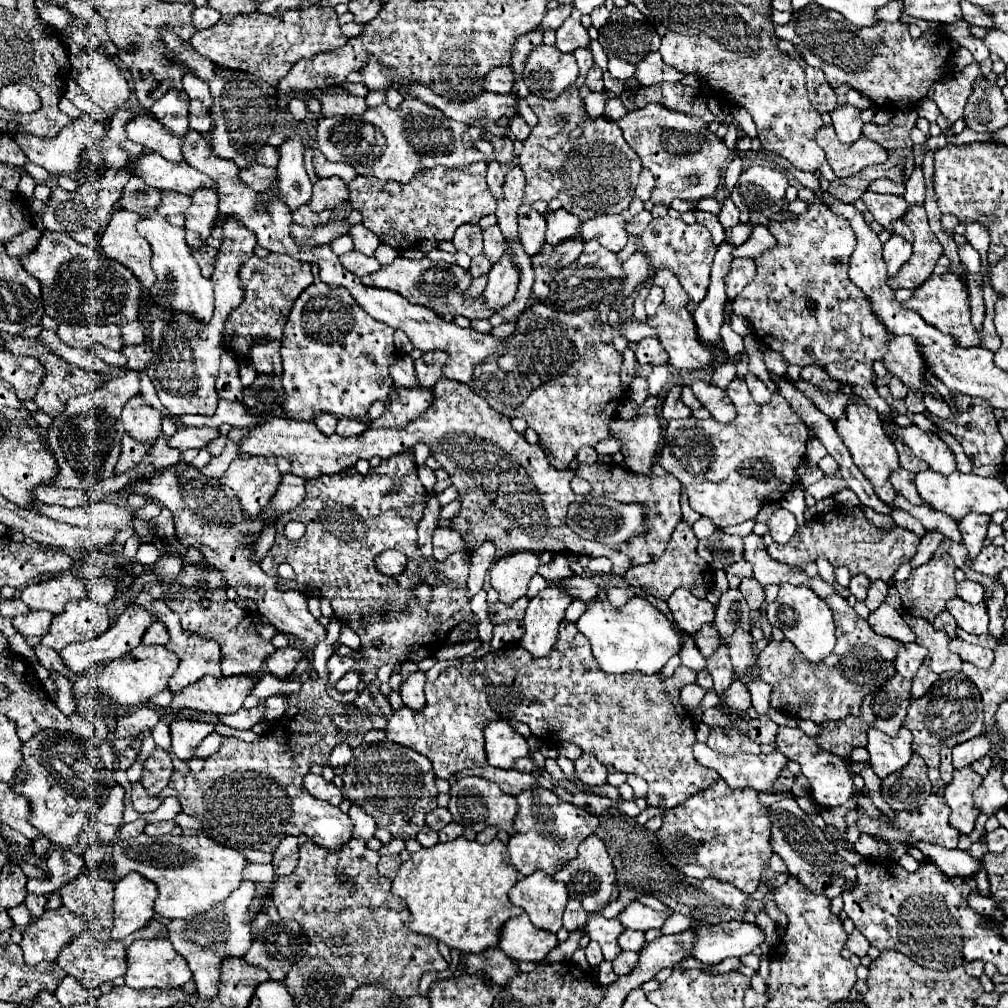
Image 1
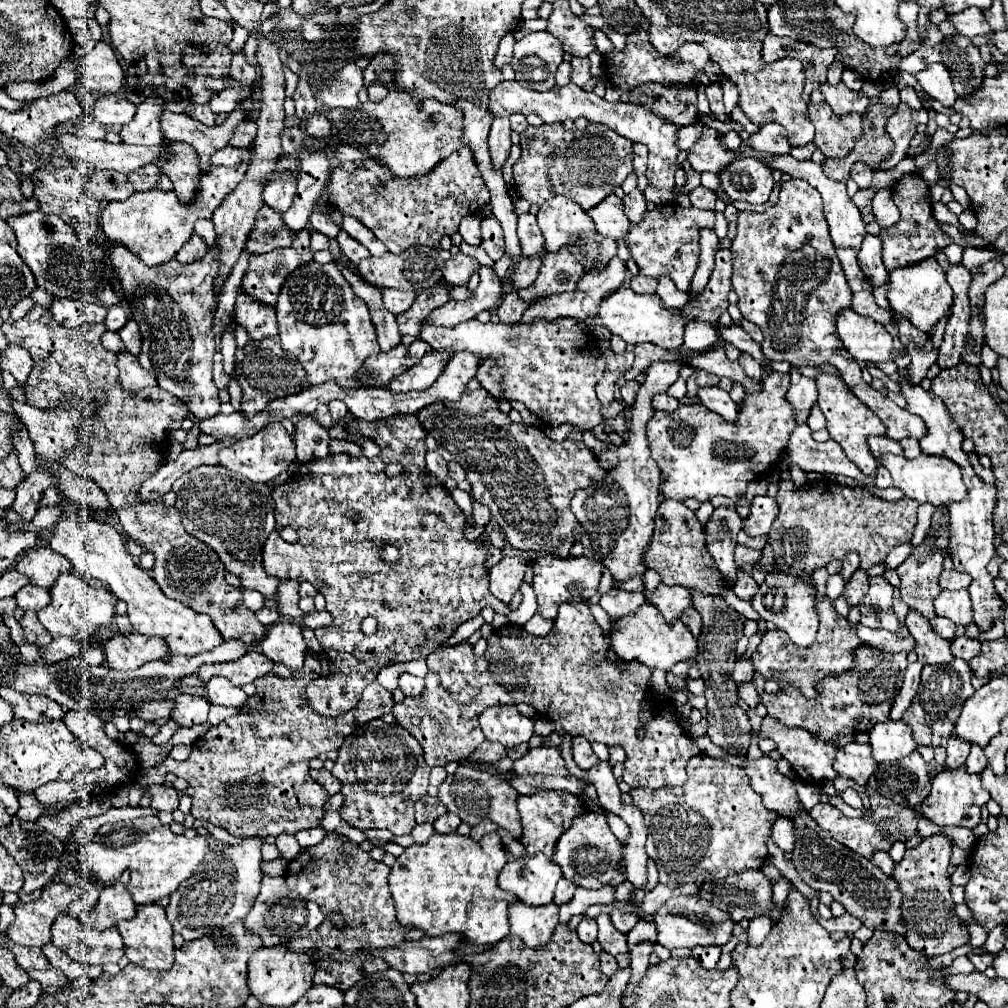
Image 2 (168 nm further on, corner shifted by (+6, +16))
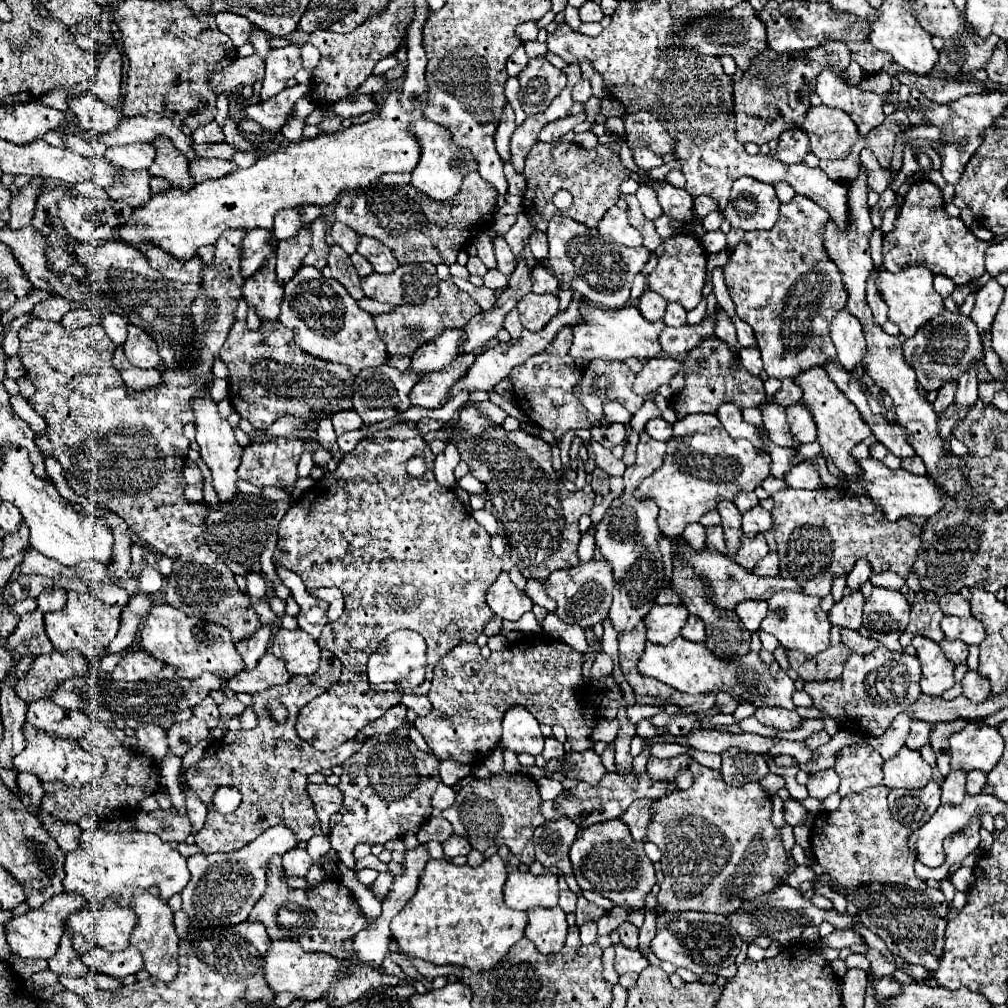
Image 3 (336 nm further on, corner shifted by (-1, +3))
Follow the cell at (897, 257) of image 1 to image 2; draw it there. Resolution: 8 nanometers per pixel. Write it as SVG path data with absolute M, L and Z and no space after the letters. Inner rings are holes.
M867 234L859 252L859 264L863 264L861 268L865 268L871 274L871 284L873 286L881 286L887 280L887 270L881 262L881 240L879 236Z

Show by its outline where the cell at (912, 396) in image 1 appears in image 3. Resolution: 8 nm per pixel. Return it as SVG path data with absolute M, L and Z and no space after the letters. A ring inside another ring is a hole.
M944 309L944 313L928 321L928 325L924 325L924 329L916 333L916 337L906 339L906 343L902 345L902 353L904 361L916 371L916 379L926 391L938 391L942 385L958 381L964 369L976 369L978 381L996 381L984 367L982 337L976 331L976 323L962 313Z

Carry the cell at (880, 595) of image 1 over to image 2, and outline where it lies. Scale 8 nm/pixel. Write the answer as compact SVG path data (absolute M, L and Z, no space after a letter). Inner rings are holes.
M859 568L859 570L853 574L853 578L845 584L845 594L847 594L847 598L849 598L849 604L851 604L851 606L853 606L853 604L859 604L867 590L869 590L869 574L867 574L863 568Z

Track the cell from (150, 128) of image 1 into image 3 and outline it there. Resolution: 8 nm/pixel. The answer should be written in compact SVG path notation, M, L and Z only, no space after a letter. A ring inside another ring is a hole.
M92 91L74 95L68 101L68 109L74 113L78 127L92 129L98 133L106 133L106 131L118 127L120 117L122 117L122 113L118 109L104 105L102 101L96 101L96 97L92 97Z

